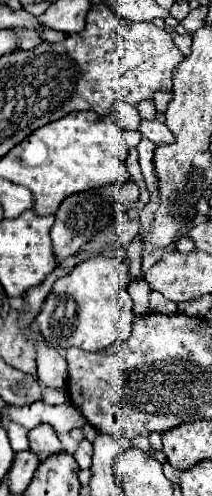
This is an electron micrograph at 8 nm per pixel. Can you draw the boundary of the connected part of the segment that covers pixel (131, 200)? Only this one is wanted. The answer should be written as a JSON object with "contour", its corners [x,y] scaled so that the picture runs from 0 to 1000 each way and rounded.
{"contour":[[[604,361],[594,369],[453,377],[453,381],[415,381],[415,385],[311,397],[264,425],[264,450],[236,466],[264,522],[349,514],[368,506],[368,498],[387,498],[396,490],[443,482],[443,474],[472,470],[519,450],[557,450],[566,442],[585,442],[585,433],[613,421],[651,417],[651,409],[660,409],[660,377],[623,361]]]}

